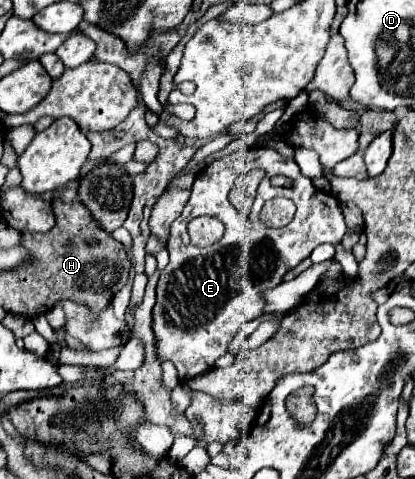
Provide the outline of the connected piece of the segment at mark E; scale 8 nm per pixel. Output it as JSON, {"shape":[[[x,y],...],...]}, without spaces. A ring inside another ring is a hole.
{"shape":[[[252,148],[238,150],[222,160],[212,162],[198,174],[192,196],[184,206],[182,214],[172,222],[168,252],[170,262],[160,272],[160,280],[156,286],[156,304],[152,308],[152,332],[156,338],[156,352],[160,364],[170,360],[178,370],[178,380],[184,384],[186,380],[210,370],[214,362],[226,354],[230,340],[238,334],[238,330],[258,318],[262,314],[264,302],[262,292],[278,286],[282,276],[298,266],[304,258],[312,254],[312,250],[322,242],[338,244],[346,232],[344,216],[340,212],[340,202],[332,194],[320,192],[312,186],[312,180],[302,176],[294,158],[280,156],[270,148]],[[248,170],[266,170],[258,196],[254,200],[254,208],[248,222],[242,222],[234,204],[228,198],[234,182],[248,174]],[[274,174],[282,174],[294,180],[292,188],[274,188],[270,178]],[[274,196],[286,196],[296,204],[296,214],[290,224],[282,228],[268,228],[260,218],[260,210],[266,200]],[[196,216],[216,216],[226,224],[226,232],[222,240],[212,246],[198,248],[192,246],[188,238],[188,222]]]}

